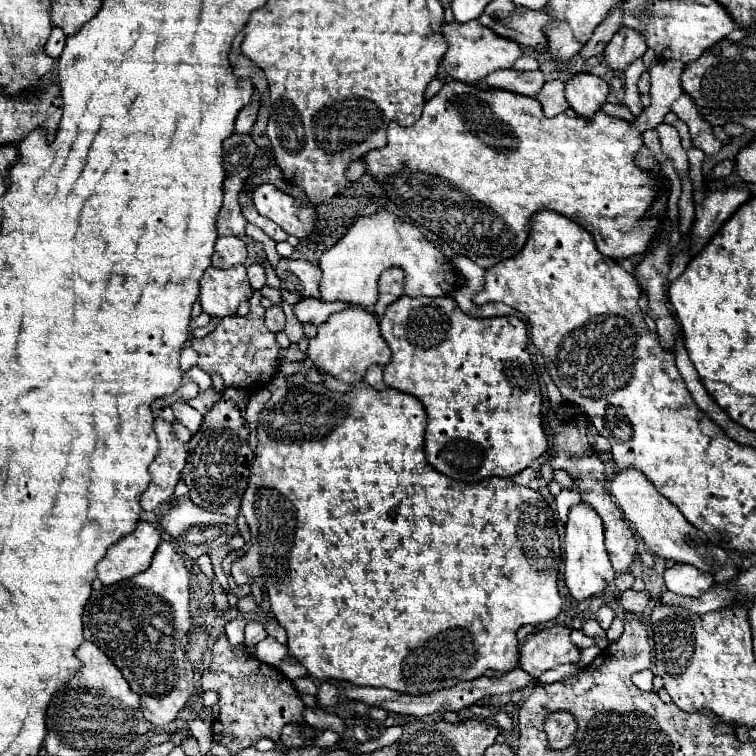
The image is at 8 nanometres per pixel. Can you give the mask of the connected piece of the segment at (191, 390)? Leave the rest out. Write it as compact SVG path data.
M185 375L185 377L183 377L183 383L181 383L181 389L179 389L179 393L177 393L175 397L181 399L181 401L189 401L189 399L197 397L197 393L199 393L197 385L195 385L195 383Z

